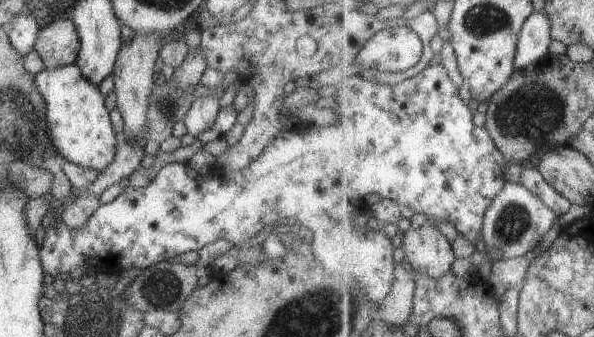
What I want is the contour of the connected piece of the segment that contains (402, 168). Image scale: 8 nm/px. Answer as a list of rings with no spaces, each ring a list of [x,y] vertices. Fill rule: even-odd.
[[[430,64],[417,75],[393,85],[378,84],[370,75],[352,70],[331,77],[326,81],[325,86],[327,89],[323,104],[317,114],[308,116],[308,126],[296,128],[296,130],[280,131],[244,170],[226,171],[224,169],[215,169],[205,175],[198,174],[196,178],[190,178],[188,176],[188,168],[186,168],[187,163],[167,163],[158,170],[153,180],[148,182],[148,185],[142,183],[140,187],[135,186],[132,188],[127,186],[124,189],[122,188],[122,192],[112,201],[104,204],[100,203],[81,228],[70,229],[64,222],[57,219],[46,228],[41,246],[38,249],[43,273],[63,282],[66,282],[67,279],[80,280],[83,274],[88,275],[90,272],[106,271],[120,276],[123,271],[143,269],[151,264],[172,259],[182,252],[188,252],[189,250],[192,250],[192,252],[194,250],[197,251],[205,244],[216,240],[226,240],[226,242],[230,242],[232,247],[235,247],[238,244],[242,244],[242,242],[246,242],[248,238],[257,235],[263,236],[266,231],[272,228],[283,229],[286,227],[287,229],[296,229],[299,226],[304,226],[304,230],[310,230],[312,233],[313,239],[310,244],[310,253],[316,258],[316,262],[330,274],[351,273],[354,276],[354,280],[360,284],[360,288],[366,292],[368,300],[380,306],[382,300],[392,290],[396,264],[394,264],[392,240],[377,225],[372,224],[363,216],[364,207],[376,198],[392,199],[399,205],[409,206],[414,212],[423,212],[434,225],[438,224],[440,220],[450,220],[458,228],[458,232],[475,246],[476,238],[482,235],[484,219],[490,205],[495,201],[496,196],[504,190],[506,184],[509,183],[508,180],[504,179],[504,167],[508,166],[509,163],[506,160],[506,156],[500,152],[500,148],[494,144],[488,128],[485,125],[474,125],[472,121],[474,114],[470,112],[470,108],[467,106],[468,102],[465,104],[462,98],[460,98],[458,88],[450,82],[446,68],[442,64]]]

